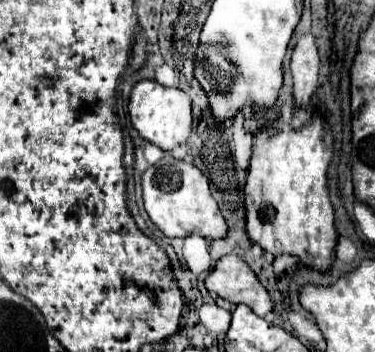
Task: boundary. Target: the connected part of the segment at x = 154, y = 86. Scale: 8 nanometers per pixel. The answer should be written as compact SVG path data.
M138 81L132 85L128 113L134 129L150 143L158 145L160 149L172 151L180 143L190 137L192 131L192 113L190 113L190 97L174 87L164 87L158 81Z

